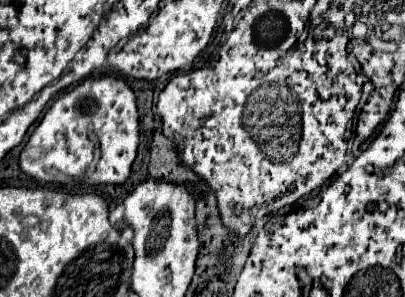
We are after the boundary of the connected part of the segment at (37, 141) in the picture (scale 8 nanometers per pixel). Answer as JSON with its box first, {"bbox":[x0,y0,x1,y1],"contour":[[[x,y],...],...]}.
{"bbox":[19,76,139,186],"contour":[[[117,76],[87,78],[79,86],[57,98],[53,106],[45,112],[45,116],[29,136],[29,142],[19,154],[19,168],[41,182],[73,184],[77,180],[87,180],[87,184],[121,186],[127,182],[131,174],[131,164],[137,156],[137,146],[139,146],[139,114],[133,90],[125,84],[123,78]]]}

